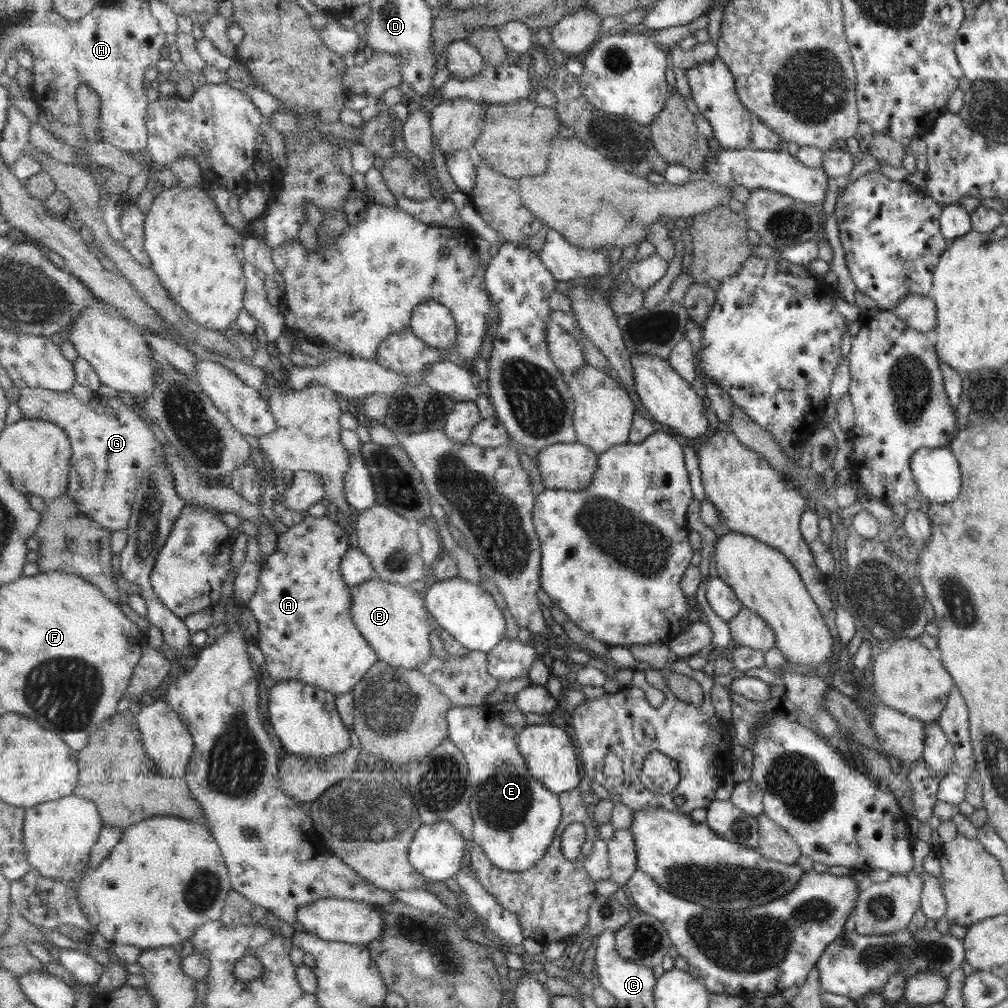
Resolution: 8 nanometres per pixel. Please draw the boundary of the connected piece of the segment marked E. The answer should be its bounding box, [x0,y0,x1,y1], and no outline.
[448,706,563,870]

